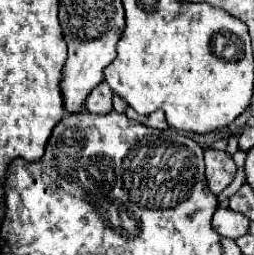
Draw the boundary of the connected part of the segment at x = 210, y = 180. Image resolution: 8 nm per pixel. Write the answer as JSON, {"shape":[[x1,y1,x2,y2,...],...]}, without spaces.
{"shape":[[207,149,205,151,205,175,207,175,207,187,211,193,219,195,235,177,235,163,233,157,229,157,225,151]]}

